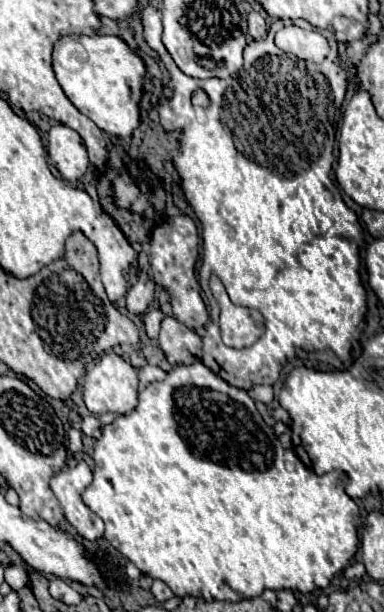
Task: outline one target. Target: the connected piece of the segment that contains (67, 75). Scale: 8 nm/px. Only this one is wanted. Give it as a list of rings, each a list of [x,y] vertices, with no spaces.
[[[64,36],[52,52],[56,78],[68,100],[100,130],[128,138],[140,126],[140,100],[144,94],[144,60],[118,36]]]

